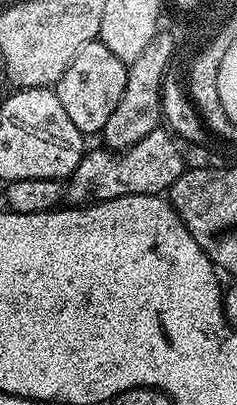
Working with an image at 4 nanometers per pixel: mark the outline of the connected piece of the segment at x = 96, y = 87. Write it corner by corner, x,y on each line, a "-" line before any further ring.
97,39
80,47
68,68
55,83
54,90
62,102
62,107
69,114
70,121
74,122
80,132
85,135
99,134
125,92
127,76
127,66

